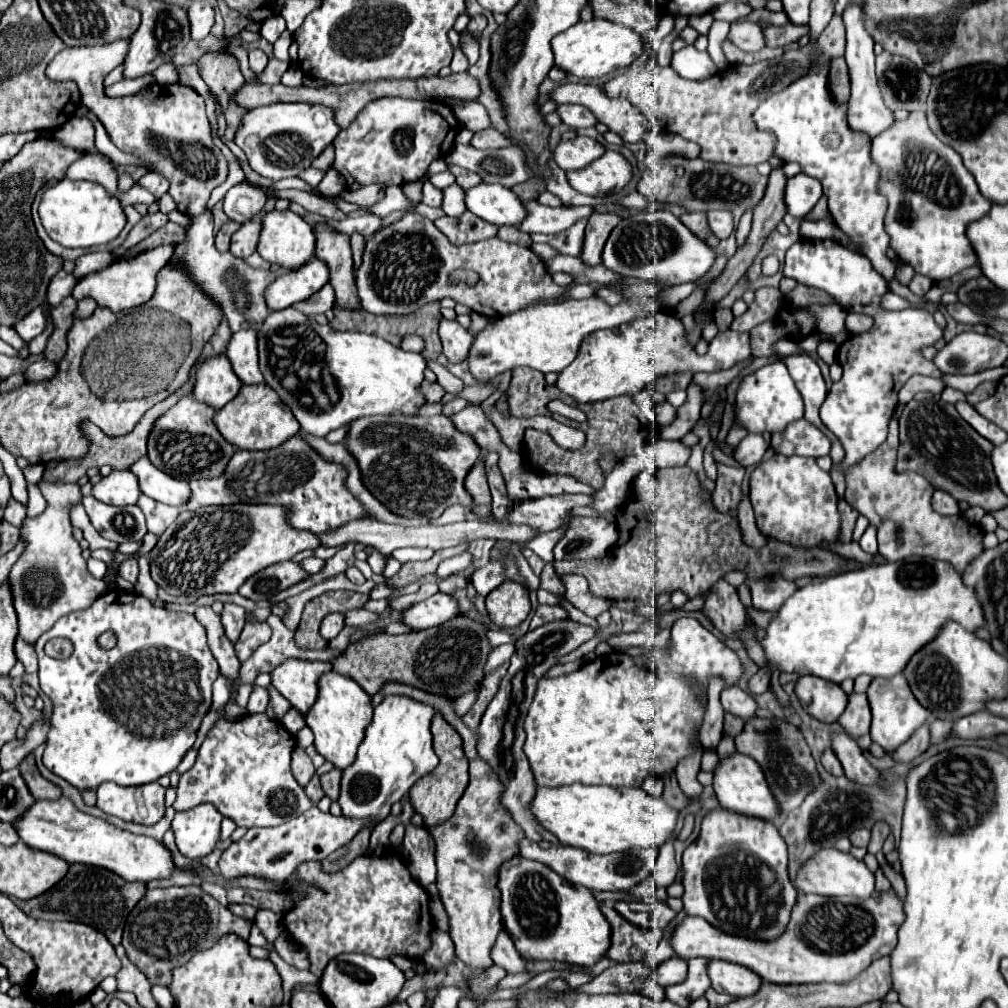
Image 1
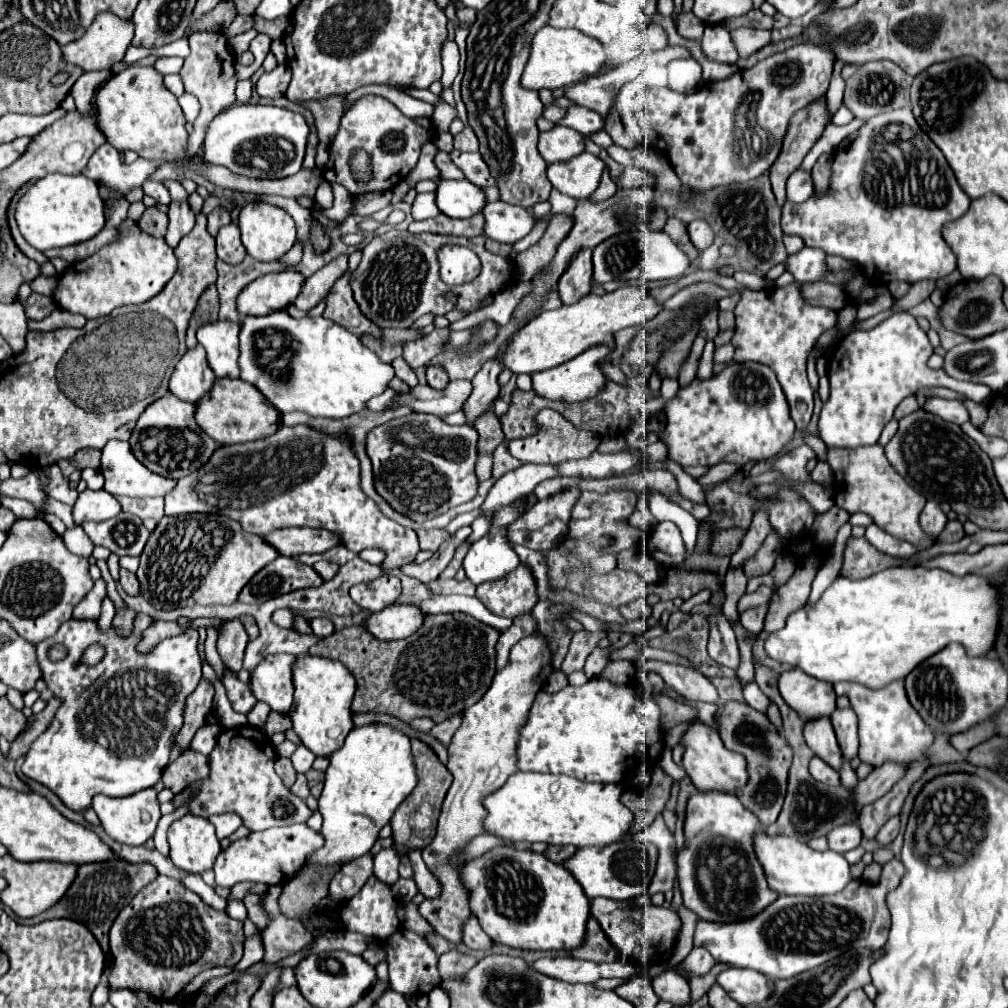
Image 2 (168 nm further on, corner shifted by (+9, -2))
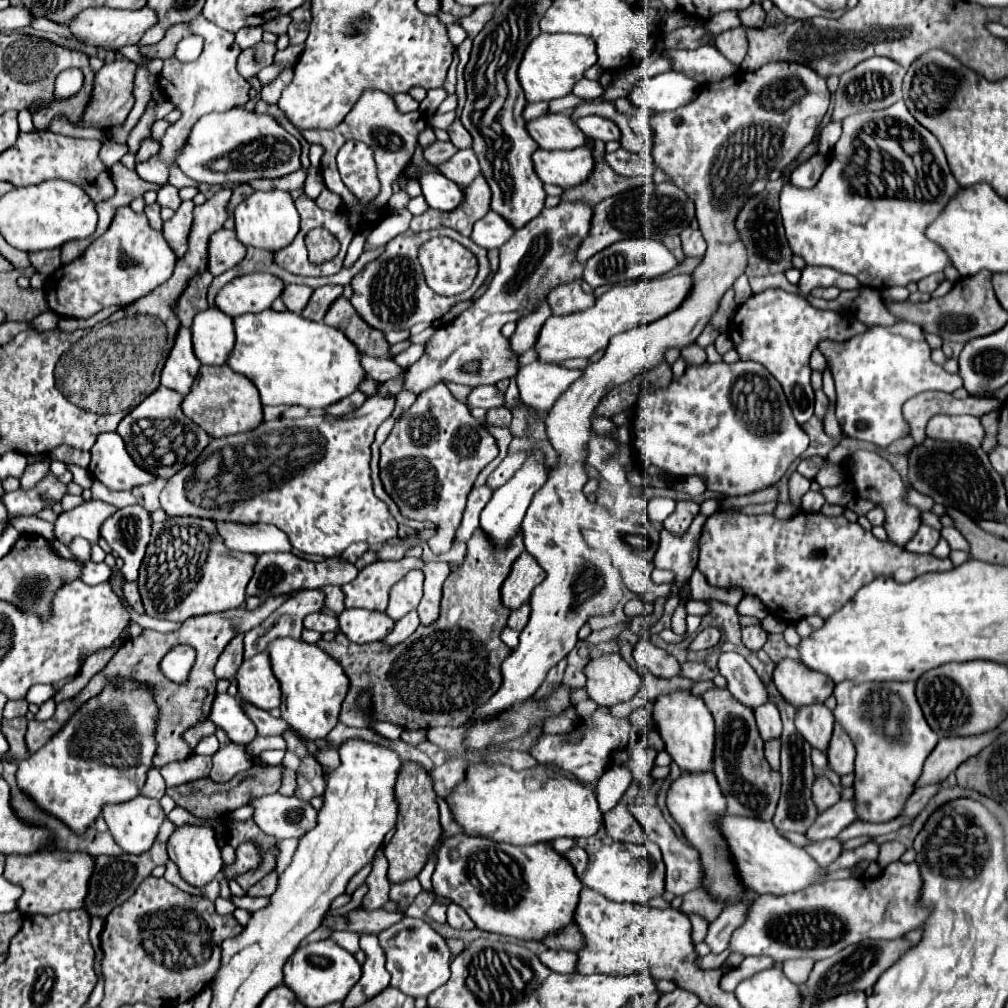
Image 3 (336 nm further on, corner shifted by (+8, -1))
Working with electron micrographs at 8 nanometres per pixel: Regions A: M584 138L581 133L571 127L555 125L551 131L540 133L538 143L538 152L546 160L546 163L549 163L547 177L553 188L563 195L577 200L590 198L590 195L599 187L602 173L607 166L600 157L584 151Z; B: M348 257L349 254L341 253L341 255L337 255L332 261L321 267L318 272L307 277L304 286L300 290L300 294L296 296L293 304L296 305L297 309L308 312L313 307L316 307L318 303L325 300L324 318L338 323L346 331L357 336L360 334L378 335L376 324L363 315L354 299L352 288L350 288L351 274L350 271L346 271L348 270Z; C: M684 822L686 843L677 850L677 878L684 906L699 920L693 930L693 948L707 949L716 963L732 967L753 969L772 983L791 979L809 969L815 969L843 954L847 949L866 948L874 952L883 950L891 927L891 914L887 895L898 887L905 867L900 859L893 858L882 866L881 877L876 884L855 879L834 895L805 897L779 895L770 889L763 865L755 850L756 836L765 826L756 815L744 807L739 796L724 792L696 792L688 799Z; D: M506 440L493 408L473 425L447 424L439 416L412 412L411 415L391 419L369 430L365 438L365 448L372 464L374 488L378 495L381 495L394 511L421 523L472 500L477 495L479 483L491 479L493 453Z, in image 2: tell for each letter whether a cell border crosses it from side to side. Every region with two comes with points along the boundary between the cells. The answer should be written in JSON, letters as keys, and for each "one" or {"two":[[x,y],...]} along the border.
{"A":{"two":[[584,152],[567,160],[551,162],[549,164]]},"B":{"two":[[345,271],[331,284],[325,299]]},"C":{"two":[[779,895],[751,919],[742,920],[738,923],[717,923],[703,919],[699,920]]},"D":{"two":[[473,425],[477,433],[474,474],[479,482]]}}

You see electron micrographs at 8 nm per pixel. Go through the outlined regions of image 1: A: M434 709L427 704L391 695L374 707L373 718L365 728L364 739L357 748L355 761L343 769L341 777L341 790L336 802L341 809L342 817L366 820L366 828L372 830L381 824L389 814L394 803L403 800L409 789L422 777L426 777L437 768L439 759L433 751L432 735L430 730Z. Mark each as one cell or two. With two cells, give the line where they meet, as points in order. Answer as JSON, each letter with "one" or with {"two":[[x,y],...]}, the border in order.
{"A":"one"}

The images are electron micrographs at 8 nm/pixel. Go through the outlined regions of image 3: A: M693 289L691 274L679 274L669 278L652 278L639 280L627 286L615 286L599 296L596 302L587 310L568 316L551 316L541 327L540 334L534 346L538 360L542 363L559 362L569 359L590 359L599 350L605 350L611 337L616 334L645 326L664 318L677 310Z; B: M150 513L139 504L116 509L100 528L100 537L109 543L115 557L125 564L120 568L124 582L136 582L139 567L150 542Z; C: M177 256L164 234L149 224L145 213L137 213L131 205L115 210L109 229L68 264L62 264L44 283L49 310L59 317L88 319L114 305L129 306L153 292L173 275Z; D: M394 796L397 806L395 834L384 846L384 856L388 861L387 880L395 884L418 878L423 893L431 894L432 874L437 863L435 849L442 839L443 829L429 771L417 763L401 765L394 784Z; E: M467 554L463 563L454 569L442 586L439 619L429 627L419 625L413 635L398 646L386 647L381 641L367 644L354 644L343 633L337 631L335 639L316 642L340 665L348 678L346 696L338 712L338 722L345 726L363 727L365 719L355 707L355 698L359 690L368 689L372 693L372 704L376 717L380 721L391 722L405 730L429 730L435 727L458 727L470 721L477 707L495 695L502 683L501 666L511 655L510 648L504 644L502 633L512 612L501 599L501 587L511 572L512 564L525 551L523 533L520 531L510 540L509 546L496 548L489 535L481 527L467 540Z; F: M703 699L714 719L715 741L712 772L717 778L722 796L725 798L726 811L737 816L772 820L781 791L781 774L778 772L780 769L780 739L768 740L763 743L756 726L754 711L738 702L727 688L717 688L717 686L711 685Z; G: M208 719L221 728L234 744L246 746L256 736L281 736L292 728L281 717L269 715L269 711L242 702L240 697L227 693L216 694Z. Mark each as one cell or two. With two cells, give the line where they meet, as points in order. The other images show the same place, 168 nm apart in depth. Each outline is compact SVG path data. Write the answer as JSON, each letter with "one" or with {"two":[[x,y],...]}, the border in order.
{"A":"one","B":"one","C":"one","D":{"two":[[434,851],[429,855],[418,873],[418,877]]},"E":"one","F":{"two":[[764,743],[763,755],[766,762],[777,771]]},"G":{"two":[[243,702],[243,709],[256,727],[258,735]]}}

